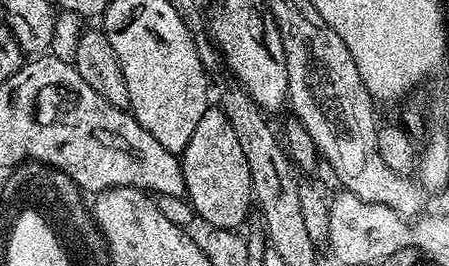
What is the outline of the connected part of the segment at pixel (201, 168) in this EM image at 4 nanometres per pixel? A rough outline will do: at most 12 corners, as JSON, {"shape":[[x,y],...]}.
{"shape":[[210,108],[182,165],[184,192],[217,230],[254,206],[250,164]]}

